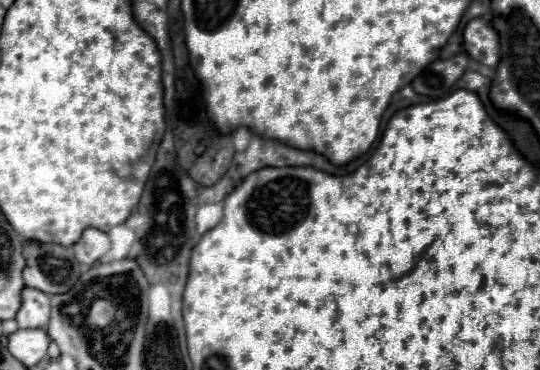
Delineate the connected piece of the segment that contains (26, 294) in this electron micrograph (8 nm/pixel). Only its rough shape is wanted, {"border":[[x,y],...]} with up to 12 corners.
{"border":[[26,287],[16,323],[20,329],[46,329],[50,295]]}

